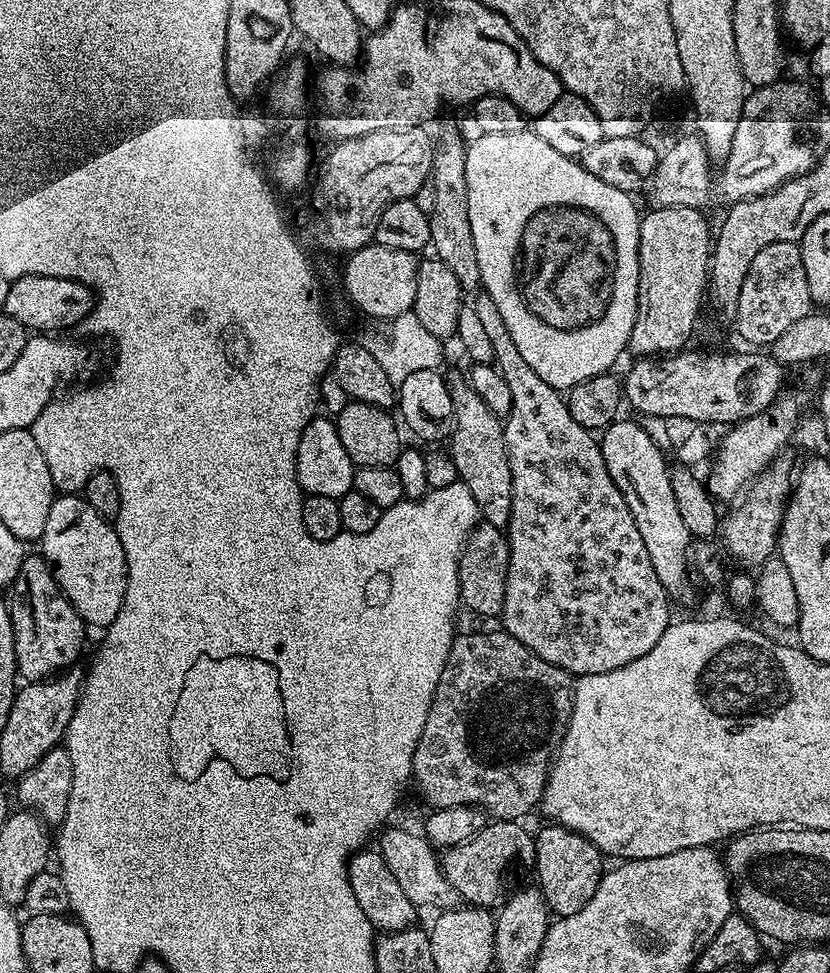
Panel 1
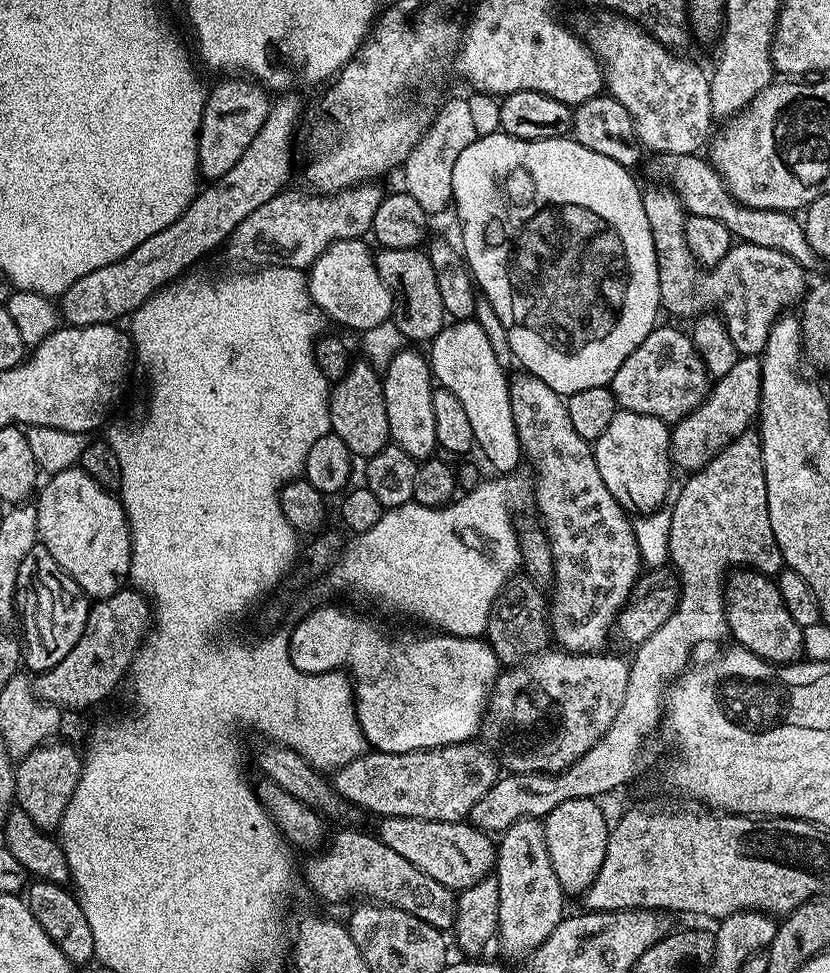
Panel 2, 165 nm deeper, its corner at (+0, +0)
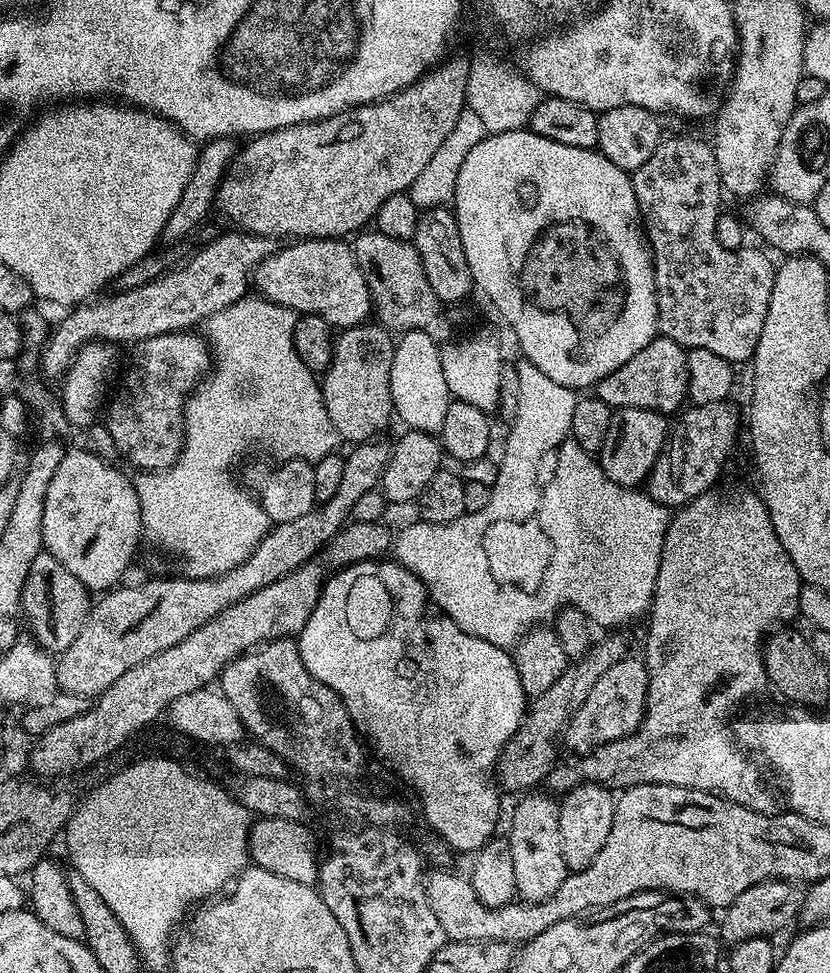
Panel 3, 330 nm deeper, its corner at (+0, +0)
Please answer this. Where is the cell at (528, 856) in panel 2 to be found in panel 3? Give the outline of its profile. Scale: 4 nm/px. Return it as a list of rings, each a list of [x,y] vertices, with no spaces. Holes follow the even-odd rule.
[[[524,792],[511,809],[512,825],[506,832],[506,839],[510,842],[510,852],[514,854],[516,890],[525,901],[550,898],[554,890],[558,890],[558,886],[562,886],[570,875],[566,858],[562,854],[559,817],[560,805],[557,797],[547,796],[544,792]]]

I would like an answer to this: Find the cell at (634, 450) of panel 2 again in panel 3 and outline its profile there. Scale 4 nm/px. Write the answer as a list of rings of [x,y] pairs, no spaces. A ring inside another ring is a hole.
[[[617,408],[610,418],[610,430],[606,430],[606,442],[598,453],[598,461],[607,478],[631,489],[641,485],[652,472],[670,435],[670,424],[654,410],[641,408]],[[640,483],[640,484],[638,484]]]

